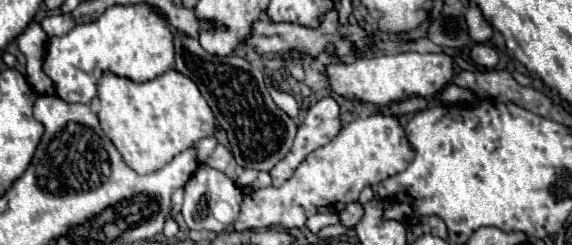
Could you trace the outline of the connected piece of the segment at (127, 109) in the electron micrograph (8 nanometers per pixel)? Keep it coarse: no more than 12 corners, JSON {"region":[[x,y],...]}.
{"region":[[169,69],[99,79],[99,121],[123,161],[155,173],[215,115]]}

